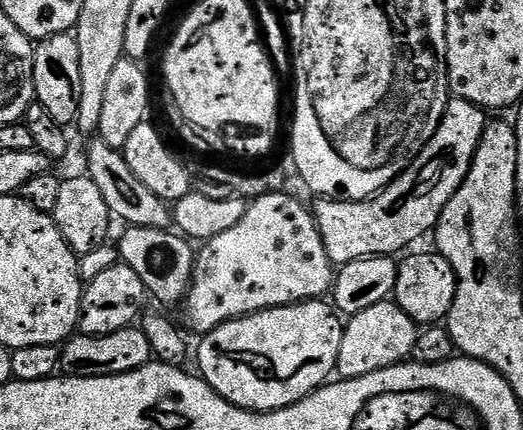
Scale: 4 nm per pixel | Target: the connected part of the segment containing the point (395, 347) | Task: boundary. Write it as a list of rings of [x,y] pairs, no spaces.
[[[393,301],[371,305],[369,309],[364,309],[364,313],[349,316],[342,329],[337,378],[368,377],[368,373],[407,362],[413,356],[419,330],[419,324],[414,323],[412,317],[408,317],[408,313],[404,313],[404,309]]]

